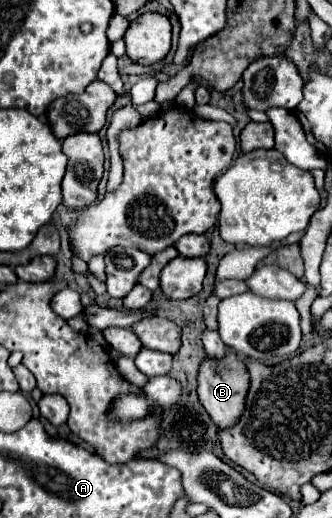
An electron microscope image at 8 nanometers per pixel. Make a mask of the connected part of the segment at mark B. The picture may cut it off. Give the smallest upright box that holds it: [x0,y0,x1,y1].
[198,351,248,429]

